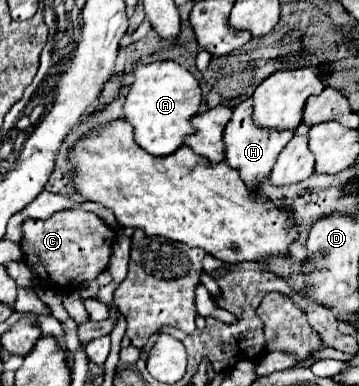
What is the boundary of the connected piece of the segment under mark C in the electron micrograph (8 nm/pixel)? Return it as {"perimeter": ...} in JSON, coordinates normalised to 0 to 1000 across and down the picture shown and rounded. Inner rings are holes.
{"perimeter":[[[175,544],[131,570],[70,570],[58,642],[70,679],[103,720],[148,725],[164,751],[214,746],[265,725],[315,663],[315,627],[326,606],[270,554],[237,544]]]}

